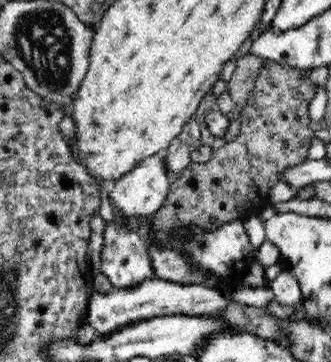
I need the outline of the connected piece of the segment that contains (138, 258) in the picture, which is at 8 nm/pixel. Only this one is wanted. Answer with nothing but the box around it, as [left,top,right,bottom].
[100,222,156,287]

